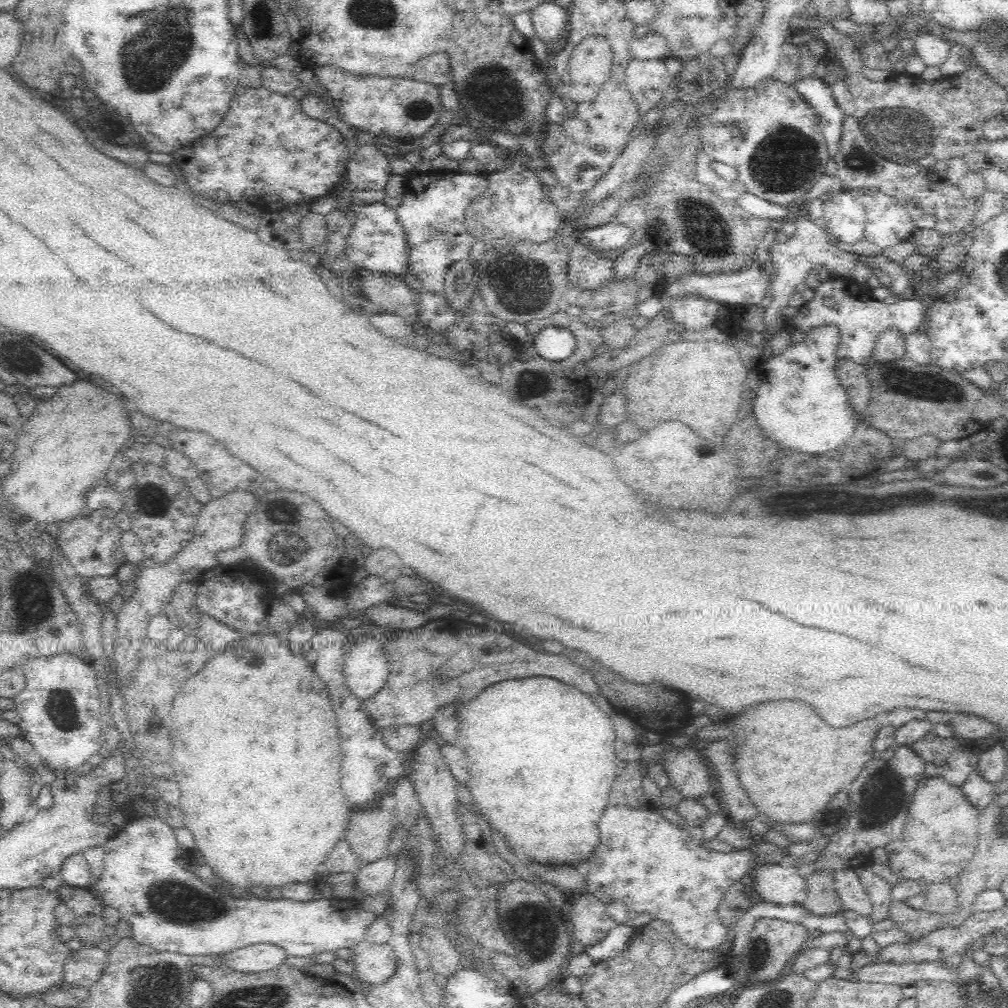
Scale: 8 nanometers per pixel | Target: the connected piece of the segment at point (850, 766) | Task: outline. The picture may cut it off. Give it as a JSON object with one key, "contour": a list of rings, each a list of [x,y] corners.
{"contour":[[[774,700],[752,706],[732,724],[736,734],[734,766],[737,777],[758,815],[765,814],[775,823],[810,821],[816,812],[826,808],[834,794],[853,783],[862,768],[877,757],[874,742],[880,727],[874,718],[868,718],[850,728],[830,728],[822,724],[818,712],[802,700]]]}

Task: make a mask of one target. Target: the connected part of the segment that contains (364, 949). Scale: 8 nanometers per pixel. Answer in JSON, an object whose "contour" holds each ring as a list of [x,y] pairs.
{"contour":[[[364,940],[352,951],[355,973],[372,985],[384,984],[396,972],[399,958],[389,942],[372,944]]]}

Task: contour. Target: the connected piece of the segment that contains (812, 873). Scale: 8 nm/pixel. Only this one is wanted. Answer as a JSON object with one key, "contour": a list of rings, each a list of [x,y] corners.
{"contour":[[[812,859],[814,866],[806,872],[805,879],[808,883],[808,898],[803,906],[814,914],[830,914],[843,908],[840,898],[836,893],[835,872],[831,868],[818,868],[816,860]]]}

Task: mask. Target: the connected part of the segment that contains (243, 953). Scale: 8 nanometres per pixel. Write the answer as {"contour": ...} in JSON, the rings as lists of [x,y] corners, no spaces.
{"contour":[[[260,943],[233,950],[223,956],[223,965],[238,972],[259,973],[282,966],[289,954],[276,944]]]}

